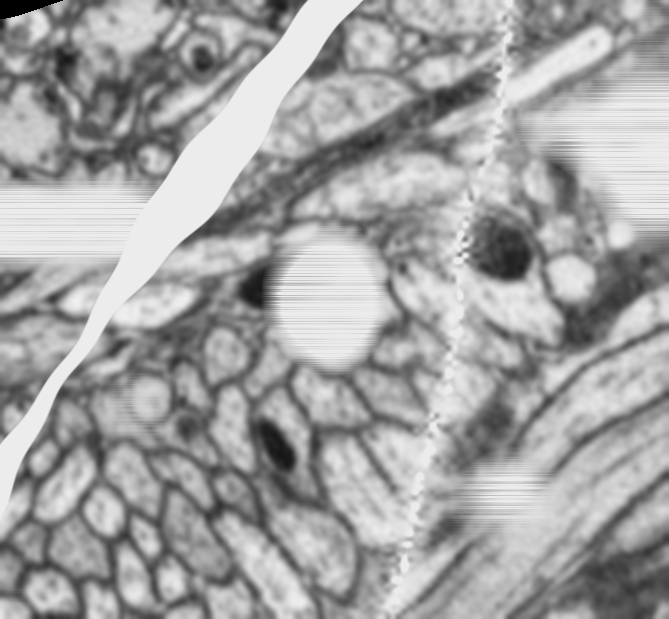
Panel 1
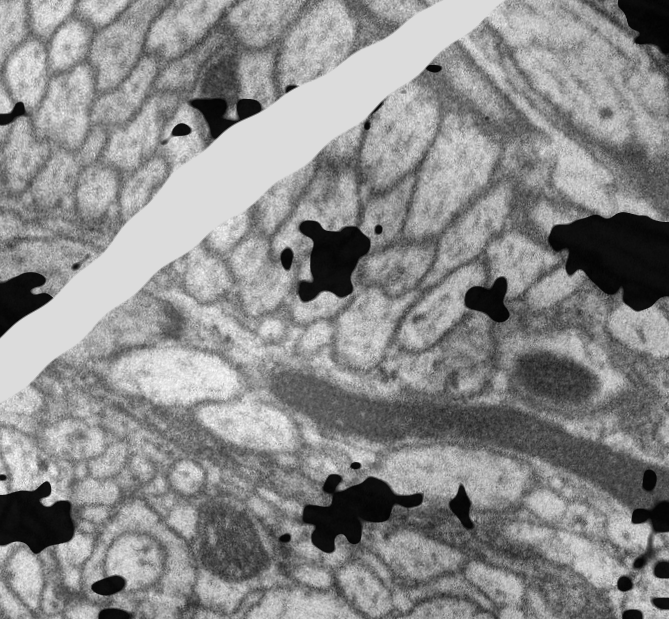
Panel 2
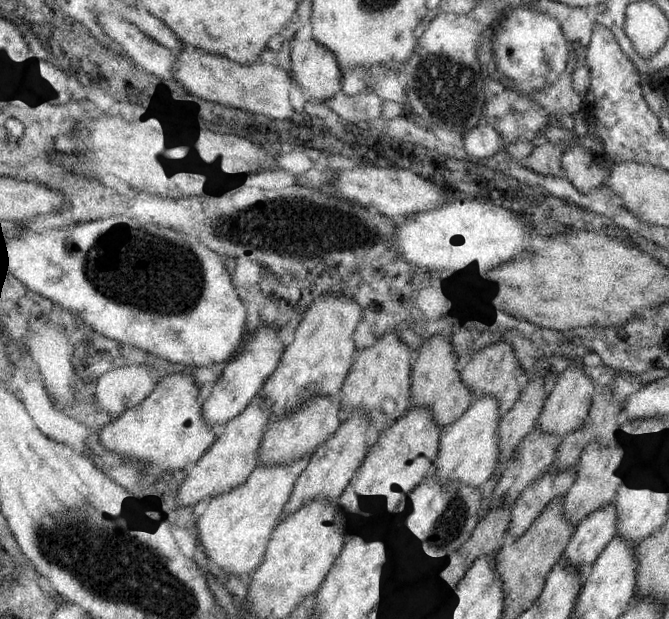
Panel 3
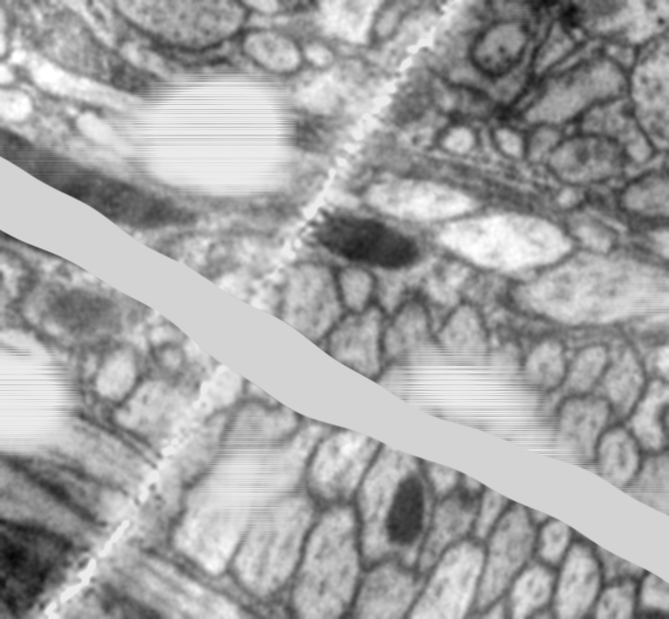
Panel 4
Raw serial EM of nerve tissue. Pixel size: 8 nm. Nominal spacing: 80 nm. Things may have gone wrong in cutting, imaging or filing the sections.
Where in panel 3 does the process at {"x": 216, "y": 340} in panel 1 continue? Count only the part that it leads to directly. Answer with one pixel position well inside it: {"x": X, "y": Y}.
{"x": 493, "y": 371}

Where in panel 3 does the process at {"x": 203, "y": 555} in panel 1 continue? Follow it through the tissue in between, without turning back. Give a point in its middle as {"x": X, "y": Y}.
{"x": 522, "y": 567}

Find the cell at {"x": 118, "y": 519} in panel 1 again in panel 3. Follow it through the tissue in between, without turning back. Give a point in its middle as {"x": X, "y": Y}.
{"x": 642, "y": 502}

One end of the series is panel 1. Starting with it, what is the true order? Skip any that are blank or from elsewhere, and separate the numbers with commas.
1, 4, 2, 3

